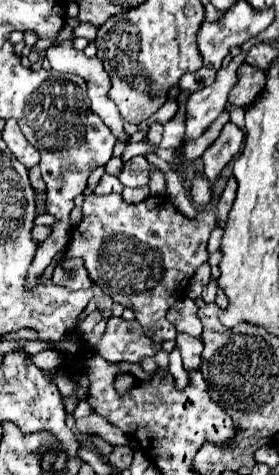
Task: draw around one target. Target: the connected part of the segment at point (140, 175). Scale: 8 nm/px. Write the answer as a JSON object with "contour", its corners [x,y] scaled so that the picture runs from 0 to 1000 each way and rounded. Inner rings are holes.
{"contour":[[[484,328],[444,343],[437,362],[423,366],[423,379],[430,379],[444,392],[466,392],[466,396],[523,392],[523,387],[530,387],[534,352],[538,343],[520,328]]]}

